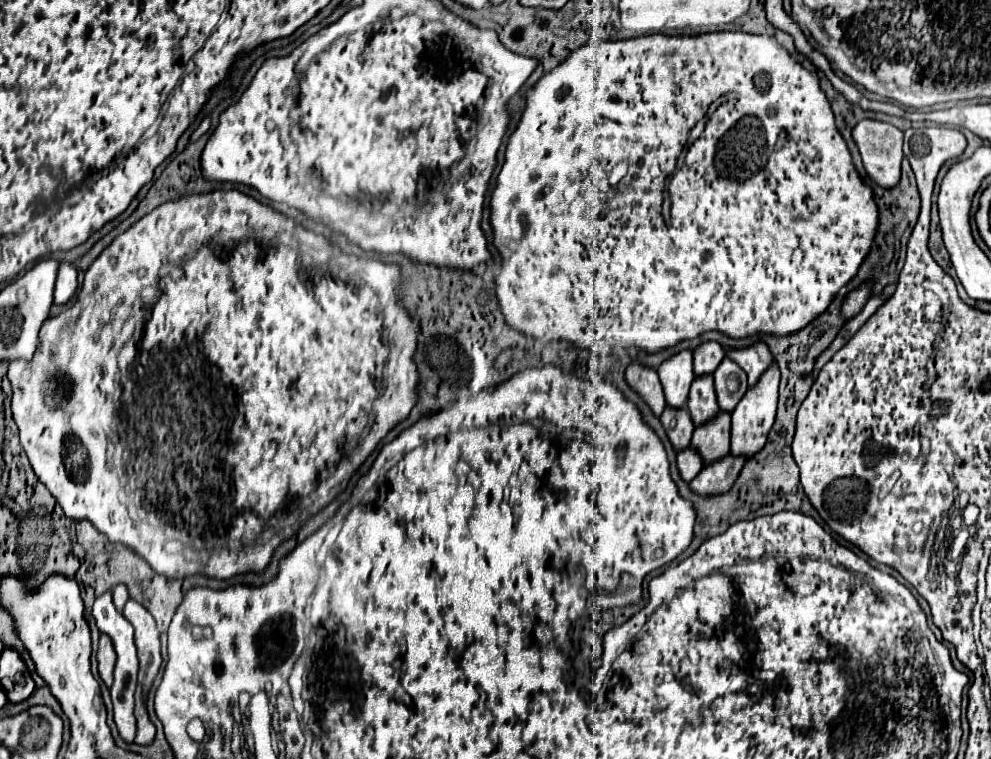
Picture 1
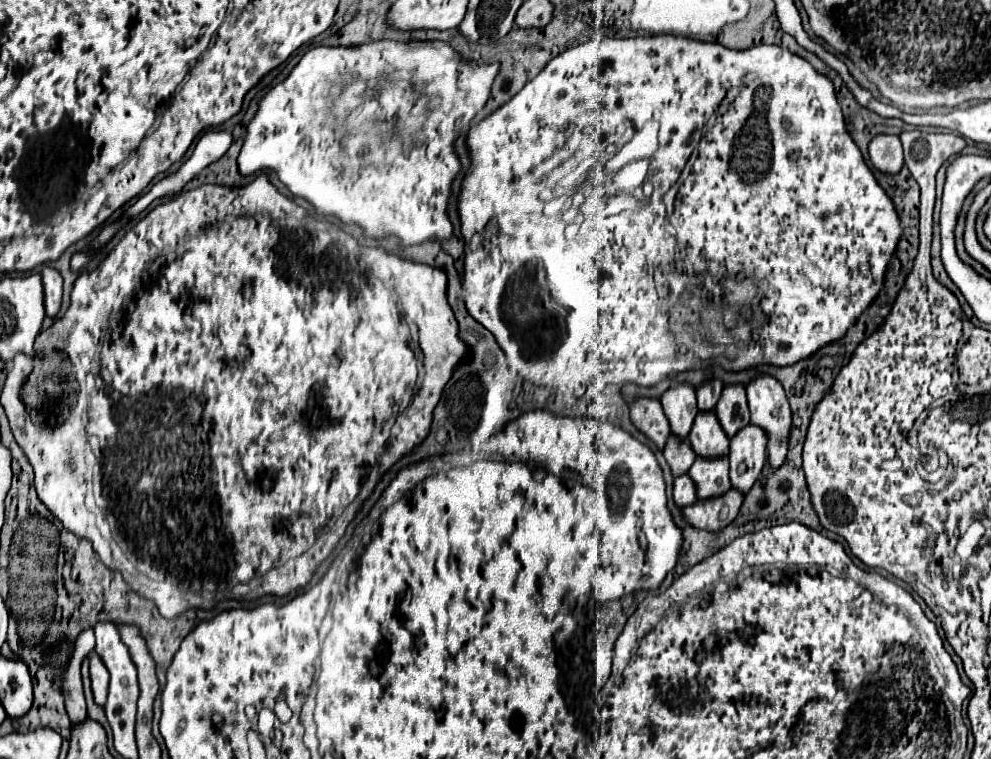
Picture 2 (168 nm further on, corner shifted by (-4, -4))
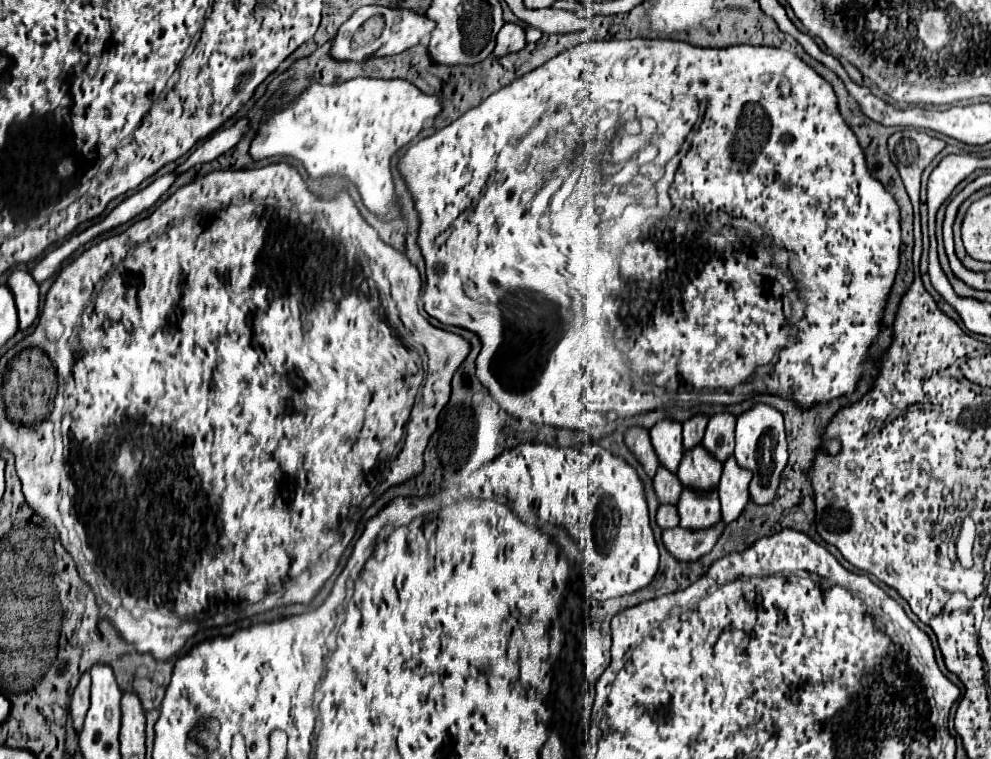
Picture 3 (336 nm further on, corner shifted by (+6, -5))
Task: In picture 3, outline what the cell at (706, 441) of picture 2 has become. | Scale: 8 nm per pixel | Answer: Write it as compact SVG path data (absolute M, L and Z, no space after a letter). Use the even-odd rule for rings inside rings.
M703 446L685 452L679 466L679 480L689 490L715 490L721 478L721 462L717 462Z

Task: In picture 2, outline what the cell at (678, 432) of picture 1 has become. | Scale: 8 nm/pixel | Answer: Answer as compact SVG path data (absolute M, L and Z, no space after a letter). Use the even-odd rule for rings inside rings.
M673 433L667 439L663 455L671 467L673 477L687 473L691 467L691 461L695 461L695 451L691 451L691 443L687 439L675 437Z

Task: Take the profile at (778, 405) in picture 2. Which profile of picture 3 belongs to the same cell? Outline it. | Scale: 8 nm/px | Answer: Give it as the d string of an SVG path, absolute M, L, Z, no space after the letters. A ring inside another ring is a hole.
M757 404L753 410L745 412L737 420L735 428L735 460L741 468L747 468L753 472L753 480L749 486L751 500L757 506L765 506L773 502L777 494L777 486L781 480L781 472L787 462L787 440L785 440L785 428L783 428L783 416L773 410L771 406Z

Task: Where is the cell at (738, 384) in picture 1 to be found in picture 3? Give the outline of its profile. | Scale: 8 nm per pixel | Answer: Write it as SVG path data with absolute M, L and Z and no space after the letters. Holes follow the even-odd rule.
M715 414L707 424L705 438L701 444L705 446L705 450L713 454L713 458L725 462L733 454L733 446L735 446L733 430L735 430L735 416Z

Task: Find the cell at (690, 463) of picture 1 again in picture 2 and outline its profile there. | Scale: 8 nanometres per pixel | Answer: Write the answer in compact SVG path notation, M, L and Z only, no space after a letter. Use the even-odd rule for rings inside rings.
M685 473L683 477L675 477L675 489L673 489L673 499L679 507L685 507L685 505L691 505L695 503L697 499L697 489L693 485L693 481L689 479L689 475Z

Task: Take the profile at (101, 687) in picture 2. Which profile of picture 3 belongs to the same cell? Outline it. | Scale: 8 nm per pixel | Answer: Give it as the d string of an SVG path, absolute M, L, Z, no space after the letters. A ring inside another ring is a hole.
M83 674L73 696L71 696L71 704L69 704L69 714L71 714L71 720L73 720L73 728L75 732L79 734L81 728L83 728L83 720L85 720L85 714L89 710L89 686L91 686L91 678L89 674Z

